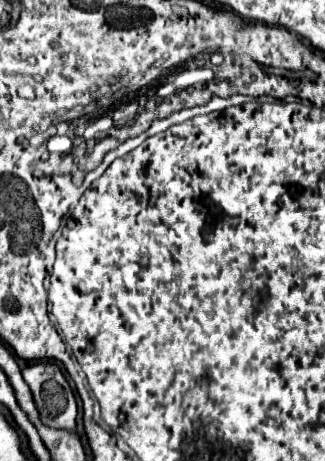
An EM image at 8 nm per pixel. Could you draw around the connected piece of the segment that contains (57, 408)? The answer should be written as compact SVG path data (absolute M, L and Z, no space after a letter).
M36 364L22 370L24 382L30 386L40 420L52 428L74 430L76 400L70 384L56 364Z

